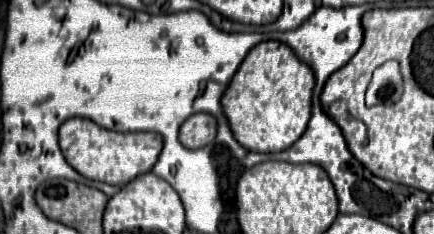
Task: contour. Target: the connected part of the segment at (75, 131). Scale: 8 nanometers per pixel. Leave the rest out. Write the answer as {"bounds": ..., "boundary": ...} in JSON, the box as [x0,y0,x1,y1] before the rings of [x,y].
{"bounds":[59,118,163,186],"boundary":[[[71,118],[59,128],[59,146],[65,160],[85,178],[107,182],[113,186],[123,186],[133,178],[147,174],[153,170],[161,150],[163,136],[155,132],[127,132],[119,134],[113,130],[105,130],[87,118]]]}

